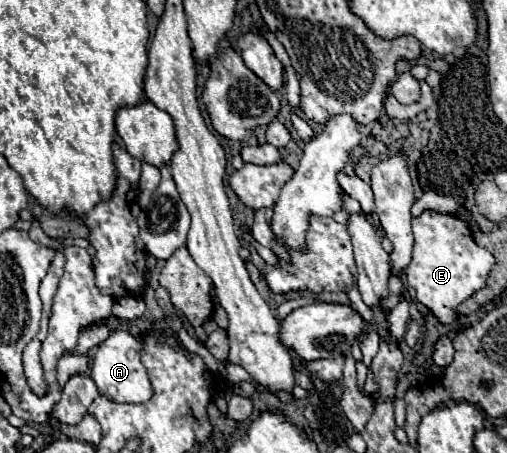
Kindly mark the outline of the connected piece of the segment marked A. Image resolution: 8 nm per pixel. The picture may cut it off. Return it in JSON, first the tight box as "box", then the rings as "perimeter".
{"box":[90,331,154,403],"perimeter":[[[114,331],[104,343],[98,345],[98,351],[92,361],[90,377],[94,379],[102,395],[106,395],[116,403],[144,403],[154,395],[140,353],[142,353],[142,339],[126,331]]]}

